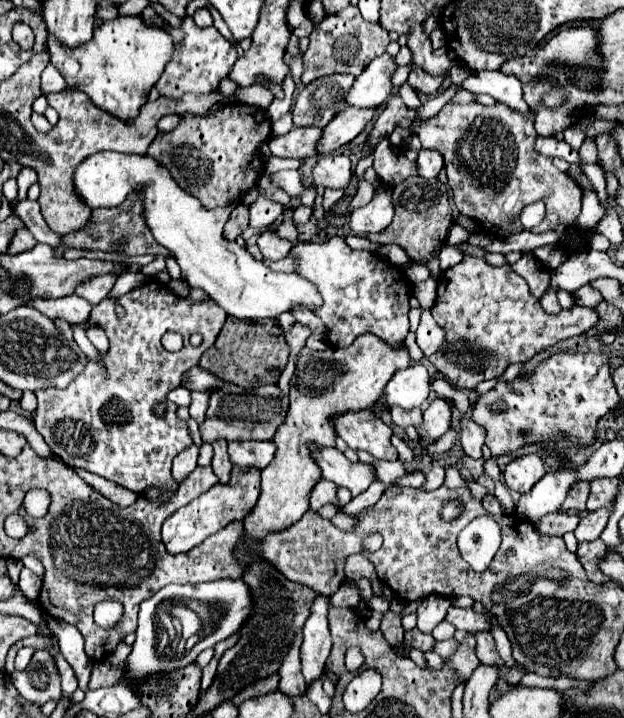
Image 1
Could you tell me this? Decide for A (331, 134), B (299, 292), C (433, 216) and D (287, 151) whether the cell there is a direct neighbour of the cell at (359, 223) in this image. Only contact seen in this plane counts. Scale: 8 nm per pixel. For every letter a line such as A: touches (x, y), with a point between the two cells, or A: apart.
A: apart
B: apart
C: touches (392, 218)
D: apart

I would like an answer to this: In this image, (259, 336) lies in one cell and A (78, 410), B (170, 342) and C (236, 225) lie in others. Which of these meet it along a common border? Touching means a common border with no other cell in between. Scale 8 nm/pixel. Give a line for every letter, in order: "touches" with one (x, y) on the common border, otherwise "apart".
A: touches (214, 341)
B: apart
C: apart

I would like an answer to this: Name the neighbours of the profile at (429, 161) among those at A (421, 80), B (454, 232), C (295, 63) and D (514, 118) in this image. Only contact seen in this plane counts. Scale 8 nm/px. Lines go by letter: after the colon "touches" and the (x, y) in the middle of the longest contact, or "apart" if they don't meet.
A: apart
B: apart
C: apart
D: touches (436, 151)

